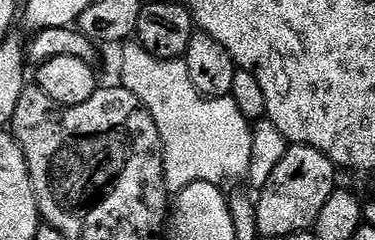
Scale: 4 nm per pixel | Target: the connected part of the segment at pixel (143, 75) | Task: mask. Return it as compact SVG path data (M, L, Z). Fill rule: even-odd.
M137 44L123 45L120 53L121 85L125 86L128 92L132 92L132 96L142 101L160 132L167 191L177 192L197 182L211 182L214 186L222 186L233 178L245 179L249 175L254 135L252 122L244 116L244 112L240 112L240 108L236 108L233 98L205 98L192 84L185 61L176 58L157 58Z

